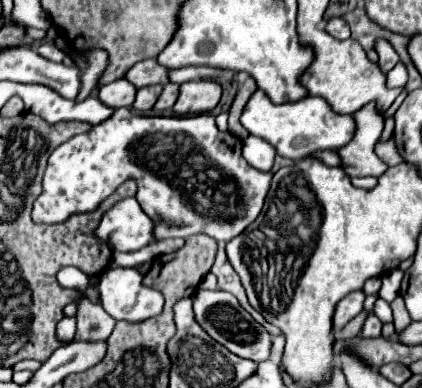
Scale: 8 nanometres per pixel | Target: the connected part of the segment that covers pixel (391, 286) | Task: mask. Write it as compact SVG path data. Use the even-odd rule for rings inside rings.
M398 268L382 276L382 288L380 288L380 292L378 292L378 294L380 294L380 298L382 298L382 300L386 300L388 304L398 296L402 276L404 276L404 272L402 272L402 270L398 270Z

